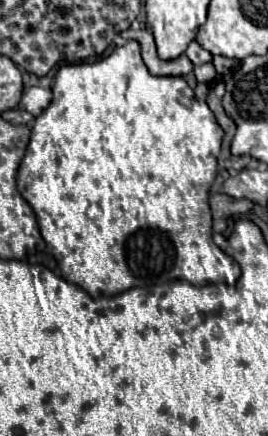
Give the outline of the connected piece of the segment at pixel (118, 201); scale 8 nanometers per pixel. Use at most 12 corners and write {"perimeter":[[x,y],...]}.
{"perimeter":[[135,40],[61,66],[17,174],[93,298],[235,282],[223,130]]}

